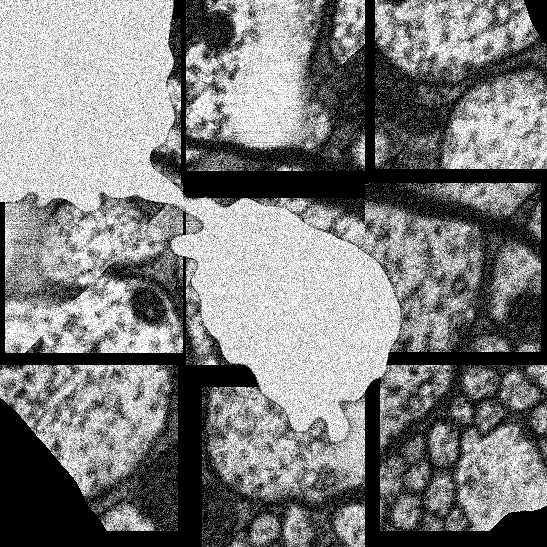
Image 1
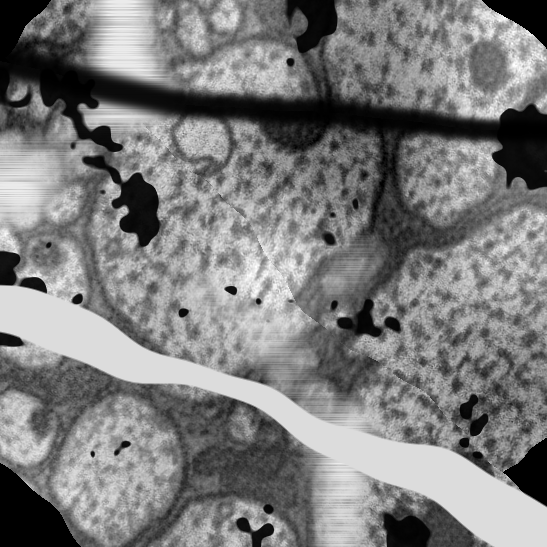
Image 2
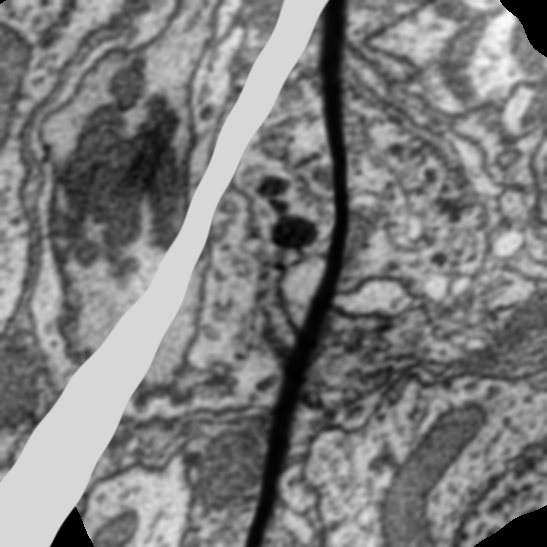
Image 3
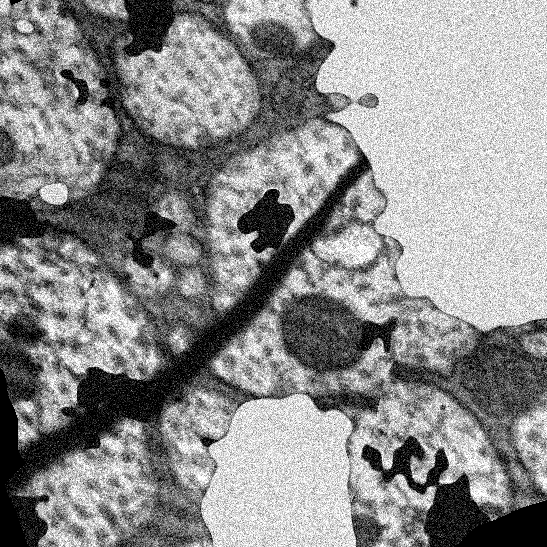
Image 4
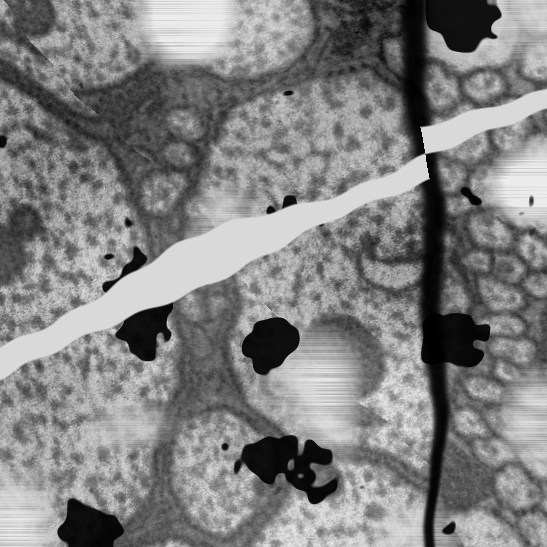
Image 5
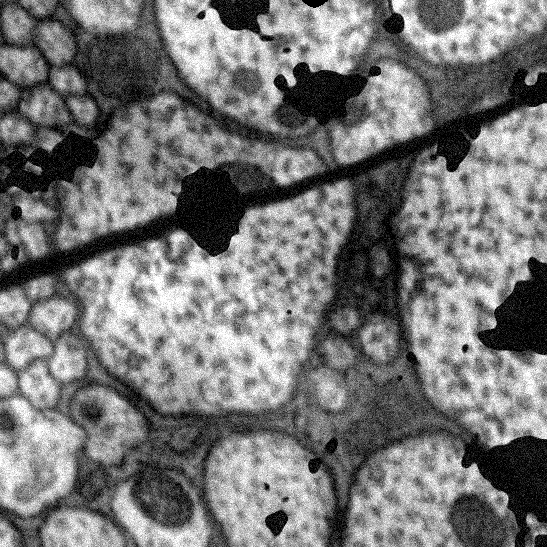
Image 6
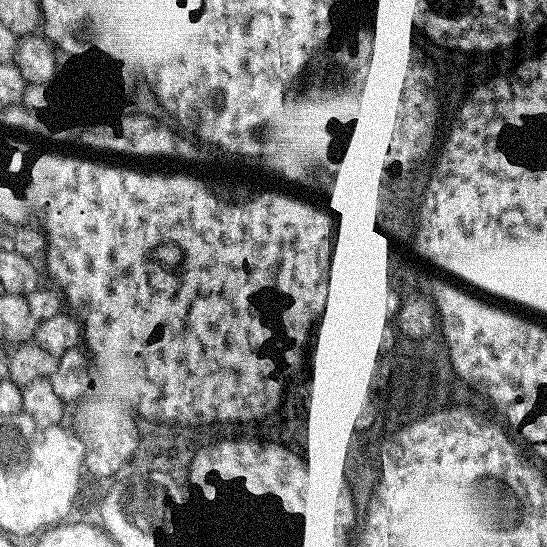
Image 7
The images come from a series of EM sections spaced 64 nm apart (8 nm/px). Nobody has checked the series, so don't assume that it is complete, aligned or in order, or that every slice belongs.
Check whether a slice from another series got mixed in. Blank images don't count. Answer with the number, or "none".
3

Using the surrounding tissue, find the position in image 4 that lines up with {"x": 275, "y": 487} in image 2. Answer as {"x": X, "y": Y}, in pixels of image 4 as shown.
{"x": 98, "y": 209}

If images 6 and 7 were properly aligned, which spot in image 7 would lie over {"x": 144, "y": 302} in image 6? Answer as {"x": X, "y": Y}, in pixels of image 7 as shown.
{"x": 144, "y": 321}

